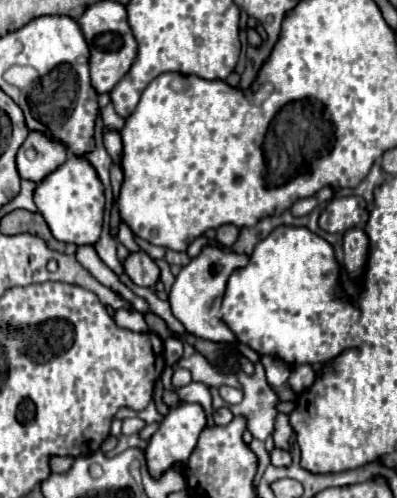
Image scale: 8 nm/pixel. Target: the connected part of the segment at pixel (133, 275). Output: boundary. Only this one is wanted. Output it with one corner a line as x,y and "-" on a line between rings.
138,251
138,253
130,253
130,257
126,259
124,263
124,271
126,275
140,287
148,287
152,289
160,277
160,269
158,265
144,253
144,251

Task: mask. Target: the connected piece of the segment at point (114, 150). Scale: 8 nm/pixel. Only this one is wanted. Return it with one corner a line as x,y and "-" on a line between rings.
104,127
104,133
102,135
104,135
104,147
106,147
108,155
112,157
114,163
120,166
122,160
121,134
118,131
114,131
114,129
106,129

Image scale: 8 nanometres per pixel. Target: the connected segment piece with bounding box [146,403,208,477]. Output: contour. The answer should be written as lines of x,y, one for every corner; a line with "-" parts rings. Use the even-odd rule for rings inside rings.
180,403
176,409
170,409
170,413
160,423
160,429
150,437
150,443
146,447
146,463
150,473
158,477
166,469
170,469
174,463
178,461
184,463
190,457
192,449
196,447
198,435
206,427
206,423
208,423
206,411
198,403

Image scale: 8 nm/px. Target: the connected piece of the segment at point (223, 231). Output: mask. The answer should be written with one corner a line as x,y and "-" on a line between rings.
222,225
216,229
216,241
224,247
232,247
232,243
236,241
236,233
240,229
236,225

